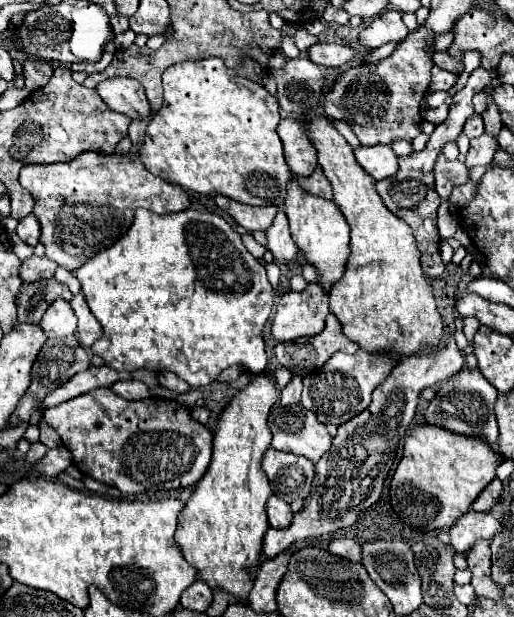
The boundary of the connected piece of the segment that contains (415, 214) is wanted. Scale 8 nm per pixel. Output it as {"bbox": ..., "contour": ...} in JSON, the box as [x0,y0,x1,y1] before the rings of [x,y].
{"bbox":[376,67,496,275],"contour":[[[480,67],[476,71],[472,71],[468,83],[464,89],[460,89],[456,95],[454,95],[454,101],[450,105],[450,113],[448,113],[448,119],[444,123],[440,123],[434,133],[430,135],[428,139],[428,145],[424,147],[424,151],[420,153],[412,153],[408,157],[400,157],[398,159],[398,175],[394,177],[388,177],[384,181],[378,181],[376,183],[376,191],[378,195],[382,197],[384,205],[400,219],[404,219],[412,231],[414,231],[414,237],[416,237],[416,243],[418,243],[418,251],[420,251],[420,263],[422,263],[422,269],[426,275],[430,273],[442,273],[444,271],[444,263],[440,259],[440,235],[438,235],[438,227],[436,227],[436,211],[440,207],[440,197],[434,189],[434,175],[432,175],[432,167],[434,167],[434,161],[438,157],[438,153],[442,151],[444,143],[448,141],[456,141],[458,133],[462,131],[466,119],[470,115],[474,115],[474,107],[472,107],[472,97],[482,91],[486,85],[490,85],[490,81],[496,77],[496,71],[482,71]]]}

